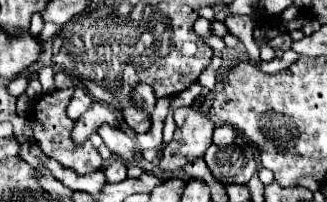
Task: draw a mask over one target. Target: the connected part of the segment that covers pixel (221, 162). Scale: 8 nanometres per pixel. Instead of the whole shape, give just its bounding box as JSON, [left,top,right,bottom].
[204,126,258,186]

